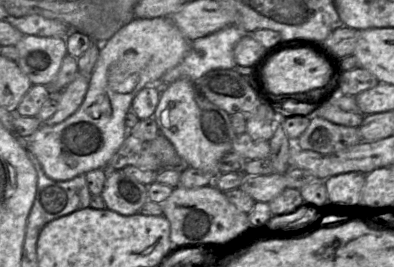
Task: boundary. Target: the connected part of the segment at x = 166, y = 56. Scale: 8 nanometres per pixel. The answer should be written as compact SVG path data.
M171 17L133 19L109 40L100 45L100 53L90 76L89 86L79 109L63 122L54 126L42 124L28 139L28 150L41 163L45 174L55 181L68 181L78 175L105 168L123 144L128 132L125 117L133 99L145 87L157 87L167 71L182 62L191 47L191 41L174 24Z

